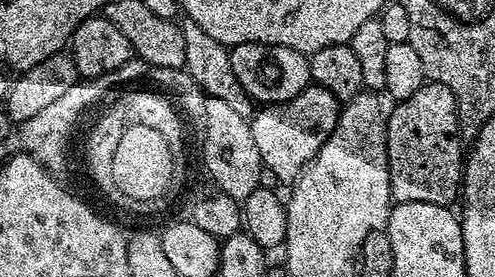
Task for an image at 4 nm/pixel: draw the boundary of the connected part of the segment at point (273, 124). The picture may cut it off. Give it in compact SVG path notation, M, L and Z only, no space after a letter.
M316 85L305 87L303 93L291 97L291 101L262 106L249 120L249 128L263 166L274 171L282 184L292 184L301 170L317 156L327 137L331 137L338 114L339 100L327 89Z

